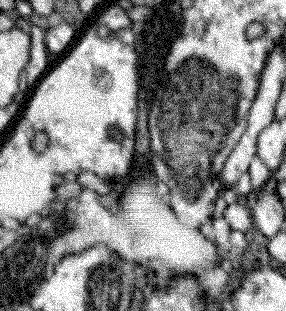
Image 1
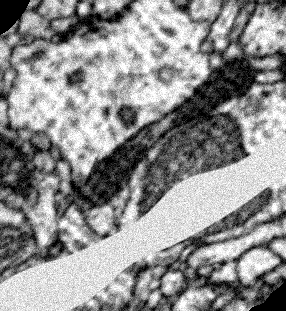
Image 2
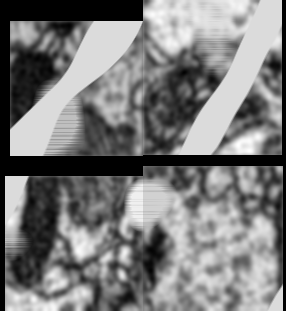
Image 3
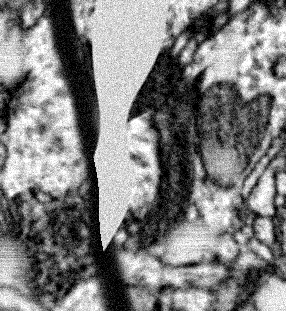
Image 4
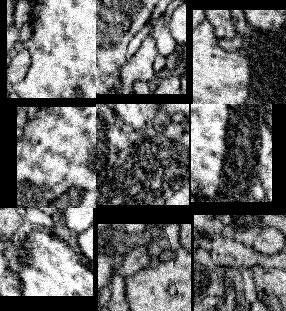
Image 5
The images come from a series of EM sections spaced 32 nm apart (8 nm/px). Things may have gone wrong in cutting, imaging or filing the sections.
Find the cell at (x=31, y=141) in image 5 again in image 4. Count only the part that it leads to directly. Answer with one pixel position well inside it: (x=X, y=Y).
(x=241, y=108)

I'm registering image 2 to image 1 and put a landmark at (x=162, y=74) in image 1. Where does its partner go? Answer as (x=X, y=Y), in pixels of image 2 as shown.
(x=207, y=110)

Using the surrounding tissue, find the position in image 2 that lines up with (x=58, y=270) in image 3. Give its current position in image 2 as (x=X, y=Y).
(x=107, y=216)

